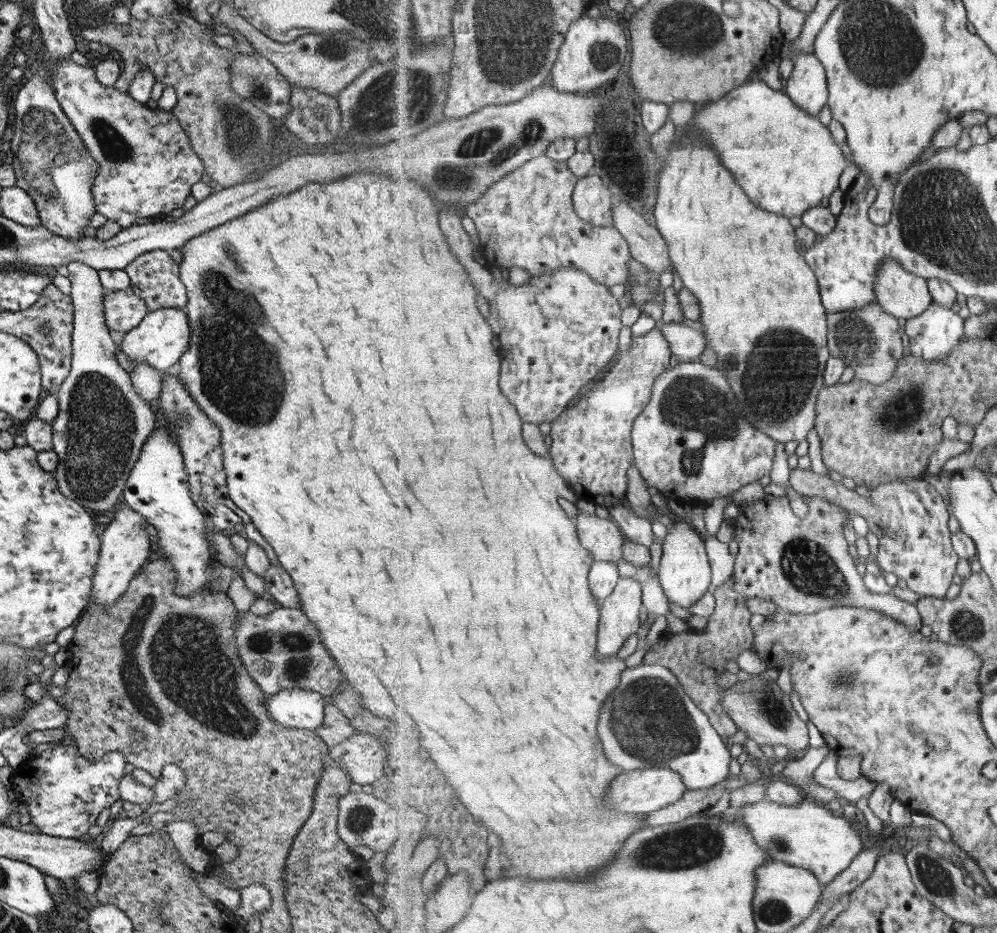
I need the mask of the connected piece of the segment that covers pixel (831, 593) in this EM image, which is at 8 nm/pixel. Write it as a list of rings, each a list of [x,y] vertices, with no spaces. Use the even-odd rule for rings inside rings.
[[[802,494],[806,496],[806,501],[810,506],[810,514],[801,520],[801,517],[795,516],[795,513],[791,514],[791,498],[788,496],[782,496],[775,498],[772,495],[766,495],[765,498],[758,500],[757,502],[744,502],[740,504],[739,513],[737,518],[733,518],[733,529],[735,530],[734,540],[739,546],[739,553],[736,555],[736,565],[733,577],[736,578],[735,590],[738,590],[742,595],[745,595],[749,600],[755,597],[761,597],[770,601],[774,601],[782,609],[782,611],[794,612],[800,615],[811,615],[815,614],[823,609],[828,609],[837,606],[859,606],[861,608],[870,608],[871,610],[879,610],[883,614],[887,614],[891,618],[897,619],[899,622],[903,622],[911,630],[921,630],[923,628],[924,622],[922,621],[922,616],[918,606],[916,604],[911,604],[911,602],[905,602],[901,598],[893,595],[892,592],[876,592],[869,587],[869,582],[867,581],[866,575],[861,576],[859,568],[857,568],[857,562],[853,560],[853,556],[849,554],[849,542],[845,536],[844,526],[848,524],[849,520],[854,517],[853,513],[846,511],[835,504],[829,503],[828,500],[821,498],[820,496],[808,496],[807,494]]]

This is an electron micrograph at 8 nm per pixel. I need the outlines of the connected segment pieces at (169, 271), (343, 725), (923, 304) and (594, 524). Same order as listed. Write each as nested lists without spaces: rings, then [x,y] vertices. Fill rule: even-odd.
[[[163,250],[146,251],[125,265],[124,271],[130,280],[130,289],[147,307],[148,311],[165,308],[180,309],[185,306],[186,290],[178,277],[178,265]]]
[[[328,699],[324,705],[321,726],[319,729],[315,729],[314,732],[328,749],[331,749],[333,745],[337,745],[341,741],[345,741],[345,739],[356,734],[353,728],[351,728],[349,720]]]
[[[888,260],[876,274],[876,300],[893,316],[906,322],[923,314],[933,303],[928,280]]]
[[[578,511],[575,519],[581,542],[592,551],[594,560],[621,562],[623,560],[624,531],[617,522],[587,515]]]

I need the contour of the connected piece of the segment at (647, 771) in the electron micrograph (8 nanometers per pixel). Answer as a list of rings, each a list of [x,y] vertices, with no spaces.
[[[646,767],[631,772],[621,772],[608,790],[609,809],[623,814],[643,814],[661,810],[675,804],[687,791],[684,778],[671,767]]]

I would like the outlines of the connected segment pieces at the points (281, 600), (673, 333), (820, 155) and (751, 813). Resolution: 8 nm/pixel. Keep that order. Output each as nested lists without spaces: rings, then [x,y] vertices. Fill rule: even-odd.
[[[270,564],[270,567],[264,572],[263,580],[267,584],[270,600],[288,609],[300,608],[296,588],[285,570]]]
[[[663,324],[658,328],[665,334],[674,354],[679,362],[697,362],[699,356],[708,348],[707,337],[695,328],[683,324]]]
[[[762,80],[745,82],[718,101],[698,106],[692,121],[685,127],[704,138],[718,152],[721,162],[733,170],[737,184],[741,184],[753,203],[786,218],[802,218],[809,210],[820,206],[825,198],[829,199],[839,189],[839,176],[849,166],[850,159],[845,158],[841,144],[833,138],[829,126],[825,126],[817,115],[797,106],[786,92],[773,90]]]
[[[764,798],[754,804],[745,804],[739,814],[756,843],[773,860],[812,871],[823,886],[839,877],[852,865],[852,860],[865,850],[861,836],[851,825],[851,819],[828,810],[827,806],[812,801],[812,798],[803,799],[797,806],[783,806]]]

